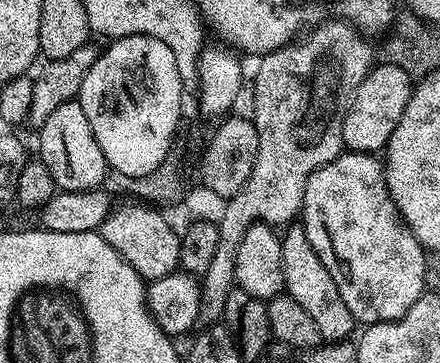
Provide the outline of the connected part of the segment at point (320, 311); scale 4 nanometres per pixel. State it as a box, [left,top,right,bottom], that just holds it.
[280,225,354,343]

